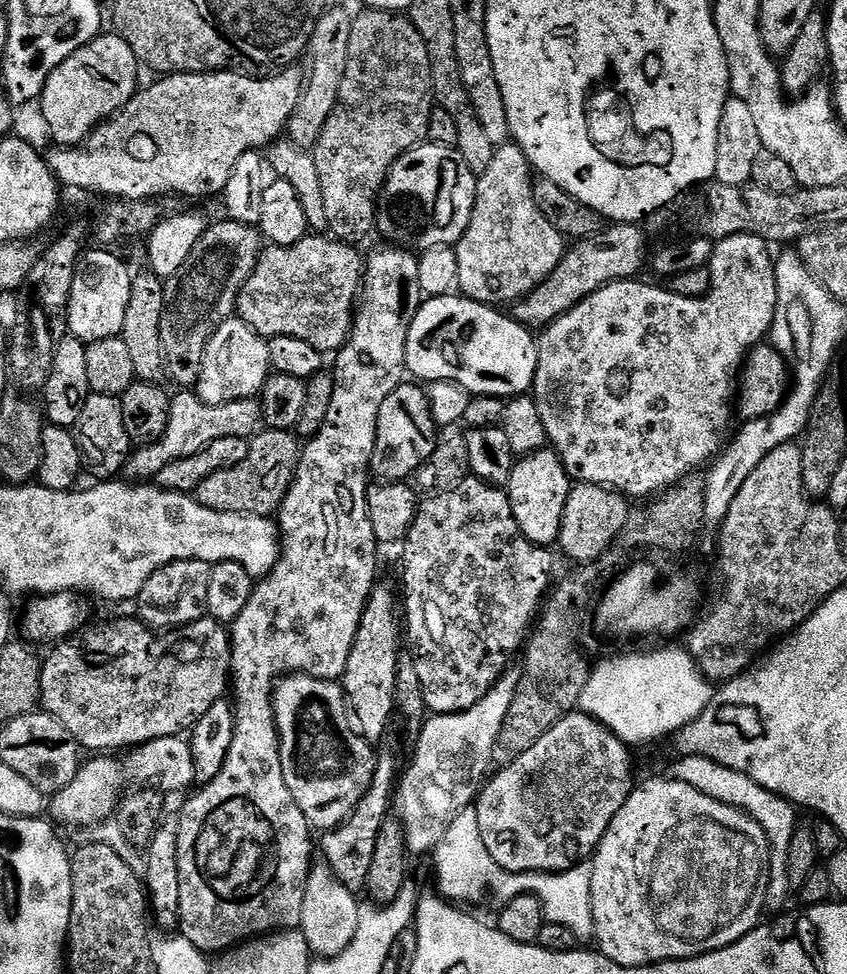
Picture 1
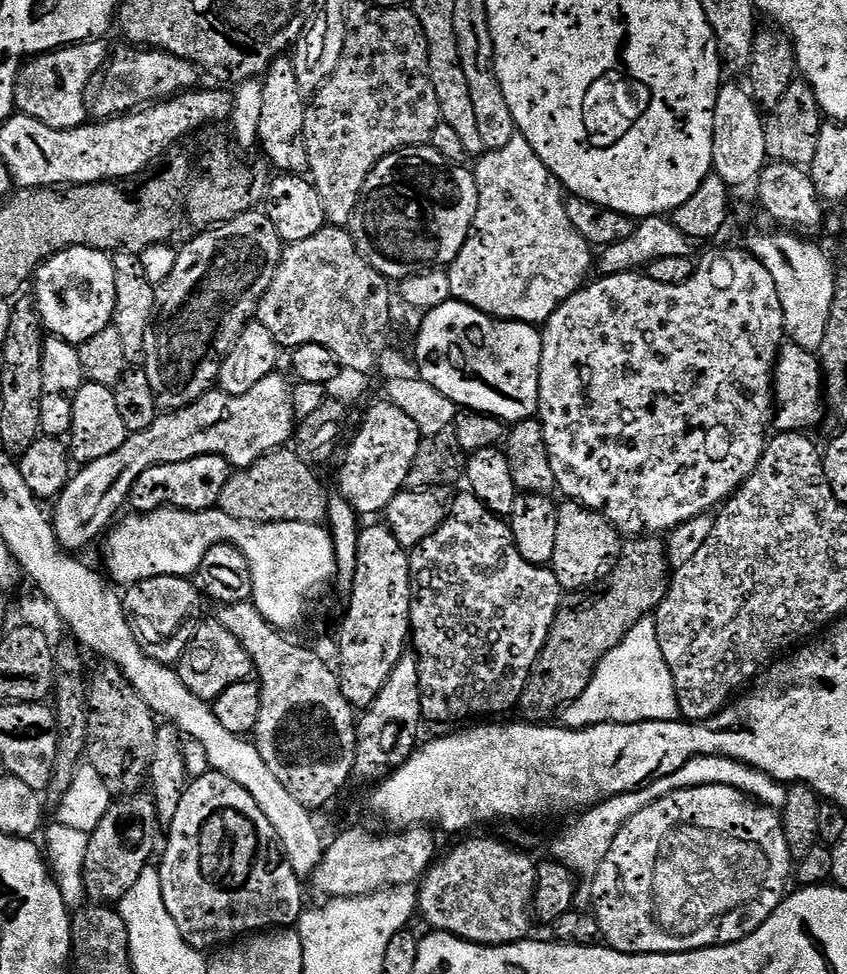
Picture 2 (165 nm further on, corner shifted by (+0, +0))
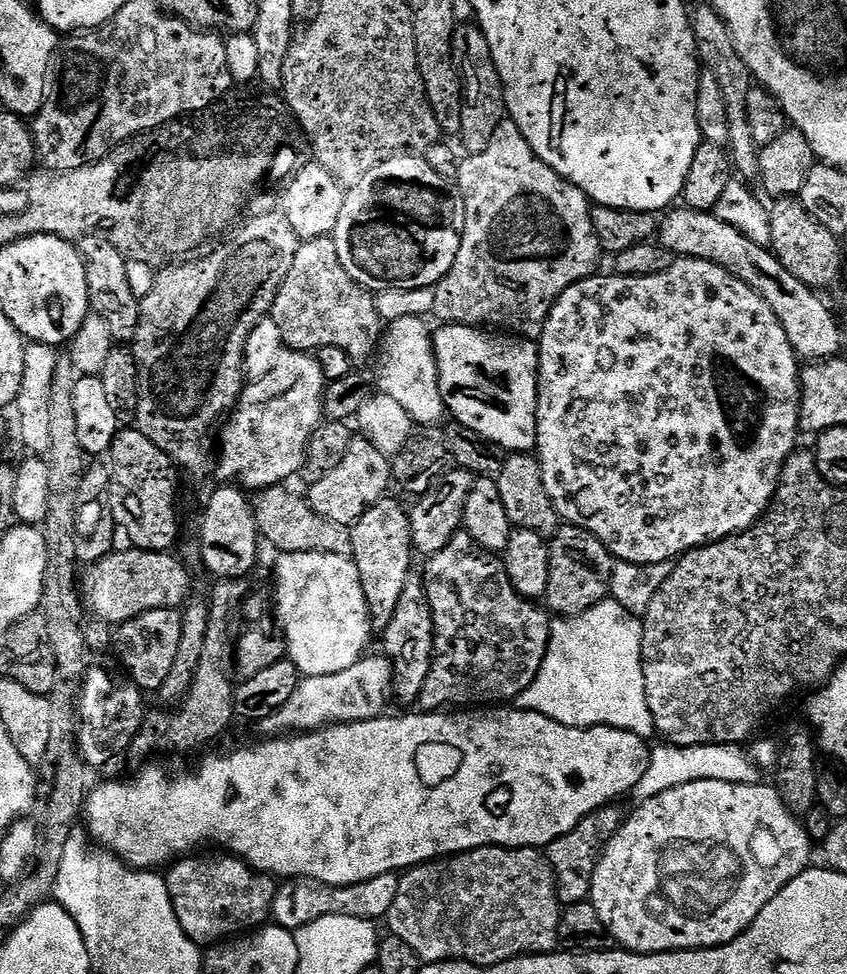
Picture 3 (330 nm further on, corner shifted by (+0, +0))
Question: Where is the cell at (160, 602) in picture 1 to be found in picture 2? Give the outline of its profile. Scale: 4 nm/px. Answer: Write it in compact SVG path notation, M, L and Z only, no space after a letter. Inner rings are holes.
M155 576L137 584L127 585L122 592L122 603L130 630L136 641L144 647L148 658L156 660L159 664L172 666L184 651L189 651L192 639L196 637L196 627L202 623L200 611L203 610L204 604L206 605L206 600L201 589L187 576Z

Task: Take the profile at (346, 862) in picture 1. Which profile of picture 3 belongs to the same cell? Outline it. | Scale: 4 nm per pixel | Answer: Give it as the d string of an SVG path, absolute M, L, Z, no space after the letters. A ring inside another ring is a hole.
M423 575L409 576L402 589L402 598L398 598L398 607L394 610L394 618L390 618L390 626L382 634L384 640L383 655L392 662L392 687L397 701L415 705L420 699L422 686L426 686L426 678L432 669L432 658L436 650L434 634L434 614L430 610L430 598L426 594Z

